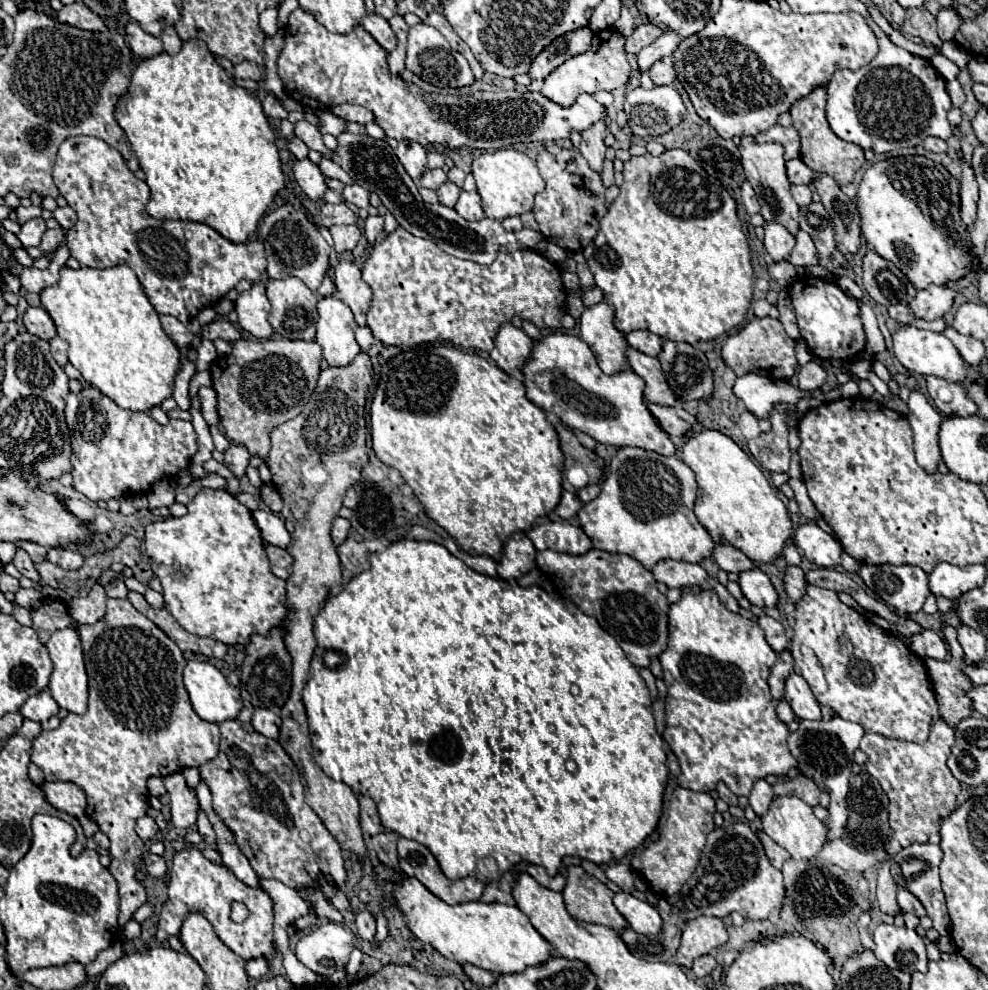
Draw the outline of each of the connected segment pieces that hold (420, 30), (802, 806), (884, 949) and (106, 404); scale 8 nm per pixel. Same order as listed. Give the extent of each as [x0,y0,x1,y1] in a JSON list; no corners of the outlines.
[[405,23,475,87],[761,797,827,861],[873,925,927,973],[65,387,197,501]]

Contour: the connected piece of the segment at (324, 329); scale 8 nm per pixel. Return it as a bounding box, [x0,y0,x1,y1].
[315,297,361,367]

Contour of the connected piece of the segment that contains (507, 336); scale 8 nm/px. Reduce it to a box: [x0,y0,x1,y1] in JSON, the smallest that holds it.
[489,323,533,373]

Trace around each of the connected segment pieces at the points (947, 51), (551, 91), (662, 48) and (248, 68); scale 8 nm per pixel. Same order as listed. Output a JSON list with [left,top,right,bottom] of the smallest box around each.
[[939,41,969,67],[541,29,629,107],[637,31,681,71],[235,61,261,81]]

